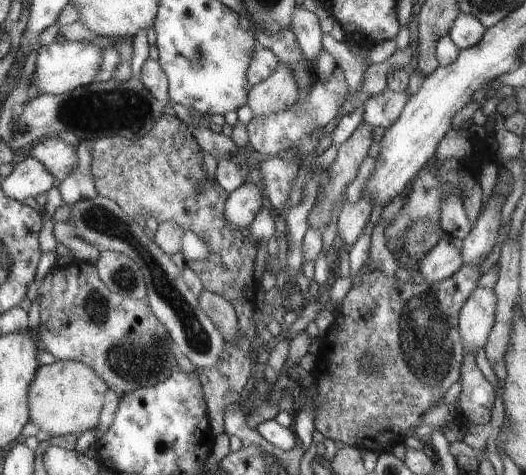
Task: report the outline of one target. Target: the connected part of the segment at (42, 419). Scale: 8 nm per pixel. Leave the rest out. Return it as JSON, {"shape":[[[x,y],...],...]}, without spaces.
{"shape":[[[57,360],[43,365],[30,392],[32,420],[51,436],[86,433],[100,421],[106,389],[105,380],[83,361]]]}

